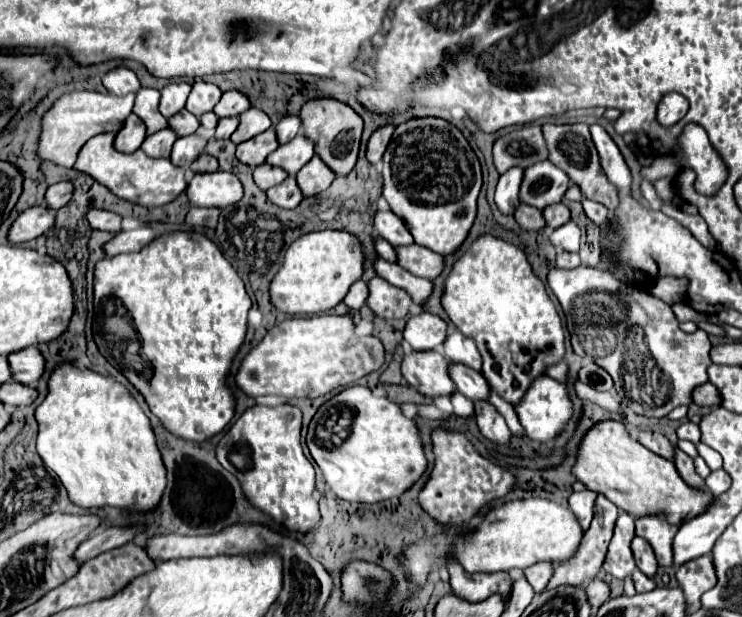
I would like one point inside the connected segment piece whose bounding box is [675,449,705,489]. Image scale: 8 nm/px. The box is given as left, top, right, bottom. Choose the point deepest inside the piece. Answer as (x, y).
(684, 463)

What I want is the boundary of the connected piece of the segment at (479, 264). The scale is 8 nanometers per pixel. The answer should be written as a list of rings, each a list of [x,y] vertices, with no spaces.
[[[489,233],[479,235],[471,243],[471,247],[453,263],[453,269],[445,279],[441,305],[447,311],[449,319],[455,323],[455,327],[465,331],[467,337],[475,339],[477,349],[483,357],[483,377],[511,405],[521,401],[531,381],[539,377],[547,365],[559,363],[565,355],[565,335],[561,319],[543,283],[533,275],[523,251],[499,237],[493,237]]]

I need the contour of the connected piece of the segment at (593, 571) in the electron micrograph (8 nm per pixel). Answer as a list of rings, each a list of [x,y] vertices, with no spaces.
[[[599,495],[599,499],[595,501],[595,517],[591,521],[591,527],[585,531],[585,537],[583,537],[583,541],[579,545],[577,555],[573,559],[569,559],[567,563],[561,563],[559,567],[553,569],[553,575],[551,575],[549,583],[547,583],[547,589],[549,587],[563,587],[563,585],[575,585],[577,587],[577,585],[583,585],[583,581],[593,579],[599,573],[599,569],[601,569],[601,565],[605,561],[609,541],[613,537],[613,525],[617,521],[617,515],[619,515],[619,509],[613,503],[609,503],[603,495]]]

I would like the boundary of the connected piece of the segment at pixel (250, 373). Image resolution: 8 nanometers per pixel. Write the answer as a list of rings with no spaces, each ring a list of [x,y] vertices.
[[[313,315],[291,317],[251,347],[235,373],[235,385],[247,397],[281,395],[281,397],[321,397],[335,389],[343,389],[357,379],[379,369],[385,361],[383,345],[377,337],[357,337],[351,317],[345,315]]]

